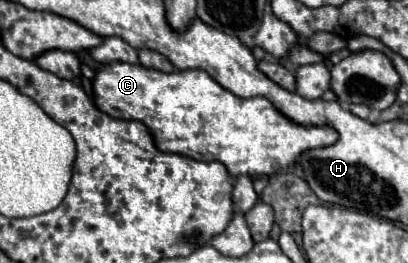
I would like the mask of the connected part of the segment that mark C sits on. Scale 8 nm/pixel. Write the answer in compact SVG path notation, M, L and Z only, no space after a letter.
M114 61L114 63L102 65L102 69L96 71L92 79L92 91L94 91L94 103L100 111L116 119L144 123L158 151L178 153L196 161L218 161L226 165L232 177L242 173L248 173L252 177L272 175L274 165L288 169L300 157L302 151L312 147L332 145L338 137L336 131L328 127L304 127L304 125L296 125L288 121L264 97L254 97L254 99L236 97L234 93L220 87L206 71L200 71L200 69L160 73L154 69L146 69L142 65Z

